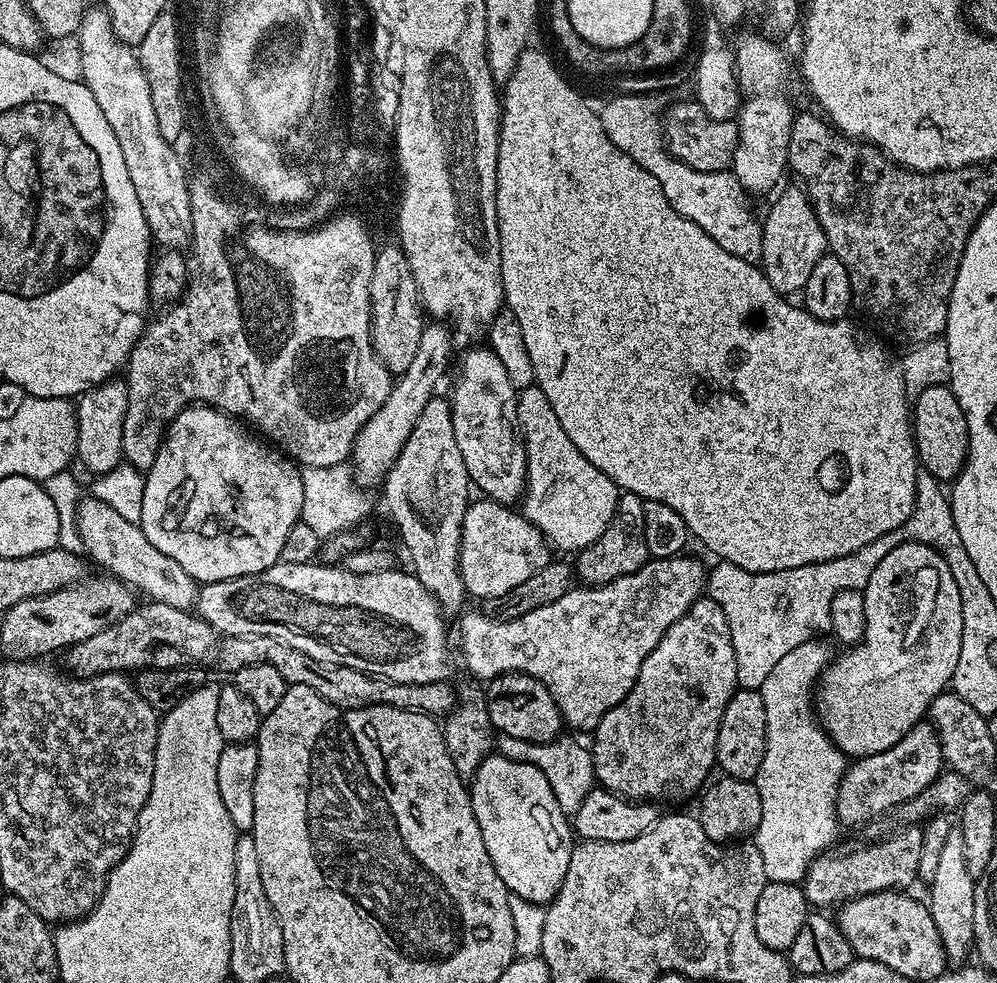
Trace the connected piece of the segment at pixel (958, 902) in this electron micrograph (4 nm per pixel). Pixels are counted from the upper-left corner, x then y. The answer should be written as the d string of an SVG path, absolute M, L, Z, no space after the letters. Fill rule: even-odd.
M954 830L942 845L938 858L938 867L931 874L926 903L930 918L934 918L934 926L938 926L938 938L942 942L945 961L960 966L964 960L974 952L976 939L974 938L974 894L976 893L976 880L966 870L966 858L962 847L962 834Z

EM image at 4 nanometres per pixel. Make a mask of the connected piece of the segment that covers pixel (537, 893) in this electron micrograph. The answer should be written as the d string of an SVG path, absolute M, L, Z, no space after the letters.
M489 754L470 778L470 795L478 830L482 830L482 842L486 842L486 854L490 854L490 862L494 862L494 870L498 870L498 878L502 878L509 893L517 901L525 900L528 904L551 904L566 878L566 866L570 866L574 829L562 806L558 806L558 798L554 798L546 774L533 764Z

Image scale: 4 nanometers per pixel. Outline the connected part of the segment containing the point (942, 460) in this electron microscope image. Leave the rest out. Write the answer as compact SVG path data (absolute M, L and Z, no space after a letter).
M935 384L918 393L914 397L914 407L910 412L910 419L919 467L931 474L937 482L955 480L964 469L964 463L968 457L968 427L966 426L966 418L962 414L962 406L958 406L958 398L954 398L951 387L948 384Z

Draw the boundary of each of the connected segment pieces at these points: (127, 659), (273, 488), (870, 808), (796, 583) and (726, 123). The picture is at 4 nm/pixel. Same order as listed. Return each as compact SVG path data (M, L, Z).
M155 602L141 603L126 618L106 630L98 630L94 638L78 642L67 649L67 671L76 678L101 676L107 672L123 673L124 668L133 670L150 668L200 668L217 659L222 647L222 637L205 620L191 611L174 610Z
M207 404L183 408L168 425L154 458L154 466L147 468L144 476L140 529L157 550L174 558L174 562L178 562L178 566L182 566L182 570L186 570L186 574L193 576L201 585L253 576L274 566L282 554L282 545L286 543L290 526L301 520L301 469L243 426L237 417L210 408Z
M928 722L914 725L901 740L894 742L894 746L890 746L890 750L861 756L845 767L844 776L836 791L837 821L841 825L864 826L891 813L893 808L922 794L926 786L939 780L944 767L944 755L936 729Z
M899 531L886 534L854 554L817 564L798 566L794 570L751 572L733 564L716 562L706 572L707 599L722 606L734 642L734 658L738 662L737 685L759 690L762 682L774 670L784 655L802 642L823 637L830 629L830 602L842 590L863 590L870 582L870 574L892 548L902 542Z
M695 99L680 100L662 120L662 135L668 152L686 166L703 172L727 172L731 169L738 130L732 120L715 120Z

